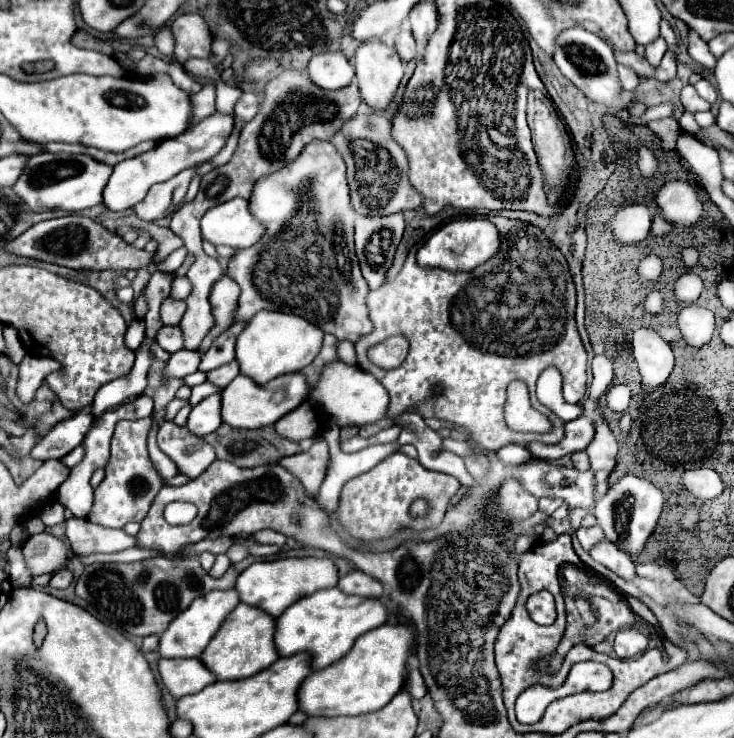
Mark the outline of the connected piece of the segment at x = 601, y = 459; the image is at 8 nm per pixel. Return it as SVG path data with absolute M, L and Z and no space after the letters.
M599 425L593 443L587 447L587 455L591 461L591 469L613 469L615 467L615 457L617 457L617 441L611 435L609 427Z

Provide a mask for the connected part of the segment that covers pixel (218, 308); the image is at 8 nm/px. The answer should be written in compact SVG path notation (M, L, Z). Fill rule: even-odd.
M223 275L223 277L213 285L211 295L209 295L209 303L211 303L211 311L213 311L213 317L215 317L215 321L217 321L217 327L213 327L213 329L205 335L205 339L201 341L201 345L199 345L199 353L201 353L201 355L211 347L213 339L233 323L231 317L233 317L233 311L235 311L235 307L237 307L237 297L239 297L239 287L237 287L237 283L235 283L233 279L229 279L227 275Z

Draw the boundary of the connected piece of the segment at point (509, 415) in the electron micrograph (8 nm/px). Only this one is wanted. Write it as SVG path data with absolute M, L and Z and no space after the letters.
M513 381L507 389L507 405L505 405L505 421L515 431L533 431L533 433L549 433L553 429L553 423L531 407L529 393L521 381Z

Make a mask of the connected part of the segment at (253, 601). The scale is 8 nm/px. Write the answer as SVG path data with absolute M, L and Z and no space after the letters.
M275 559L275 561L257 561L249 565L235 581L235 591L239 593L241 603L257 607L271 617L281 615L289 605L299 601L305 595L313 595L313 591L321 591L327 587L335 587L339 581L337 569L329 559Z

